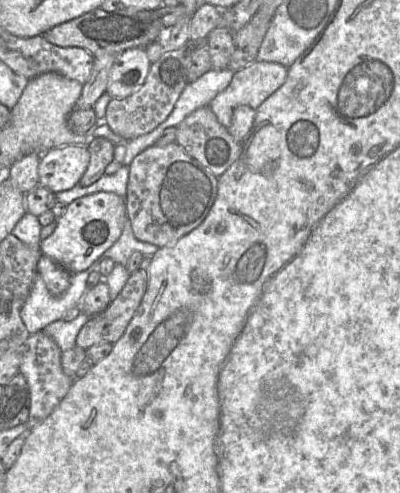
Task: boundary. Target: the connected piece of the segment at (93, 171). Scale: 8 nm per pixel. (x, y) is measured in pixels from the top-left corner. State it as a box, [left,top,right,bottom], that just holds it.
[78,138,115,186]

